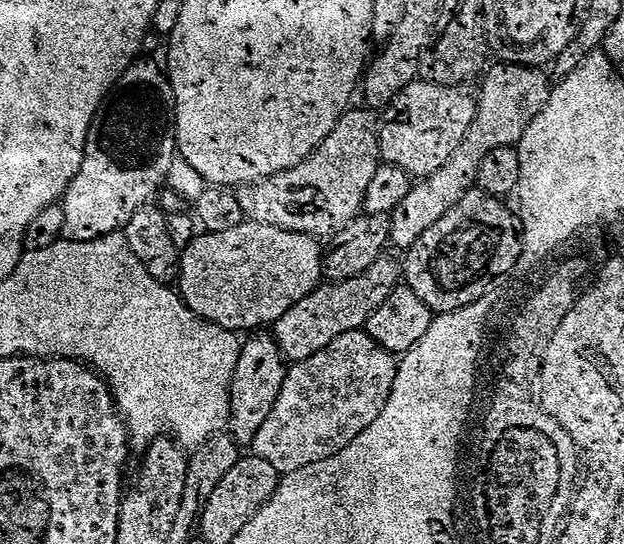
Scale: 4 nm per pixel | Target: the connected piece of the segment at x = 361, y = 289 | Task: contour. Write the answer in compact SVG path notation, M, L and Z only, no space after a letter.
M390 256L378 258L361 276L353 276L353 280L333 282L320 285L305 300L293 304L285 316L274 323L273 333L279 350L288 363L303 362L309 356L324 350L337 336L345 332L353 332L366 327L369 316L389 300L389 296L401 285L401 266Z

